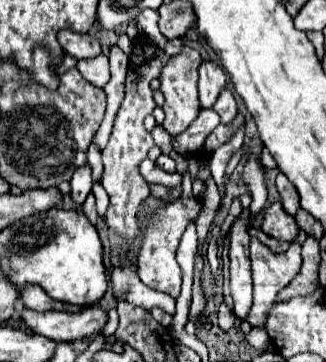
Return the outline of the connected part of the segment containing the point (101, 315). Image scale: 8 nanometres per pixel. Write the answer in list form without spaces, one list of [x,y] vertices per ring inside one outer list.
[[[83,308],[77,314],[69,312],[33,312],[23,310],[21,320],[33,334],[41,334],[55,342],[75,342],[79,338],[101,332],[107,314],[101,308]]]

